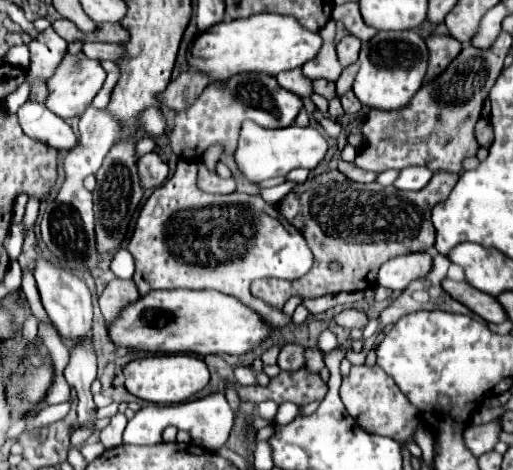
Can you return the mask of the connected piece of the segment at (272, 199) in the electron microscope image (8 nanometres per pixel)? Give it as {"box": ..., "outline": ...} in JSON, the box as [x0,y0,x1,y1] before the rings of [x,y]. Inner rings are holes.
{"box":[259,181,295,205],"outline":[[[285,181],[285,183],[277,185],[277,187],[271,187],[271,189],[261,189],[261,191],[259,191],[259,195],[263,197],[263,201],[267,201],[267,203],[275,205],[275,203],[277,203],[277,201],[281,201],[281,197],[283,197],[285,193],[289,193],[293,187],[295,187],[295,183]]]}

